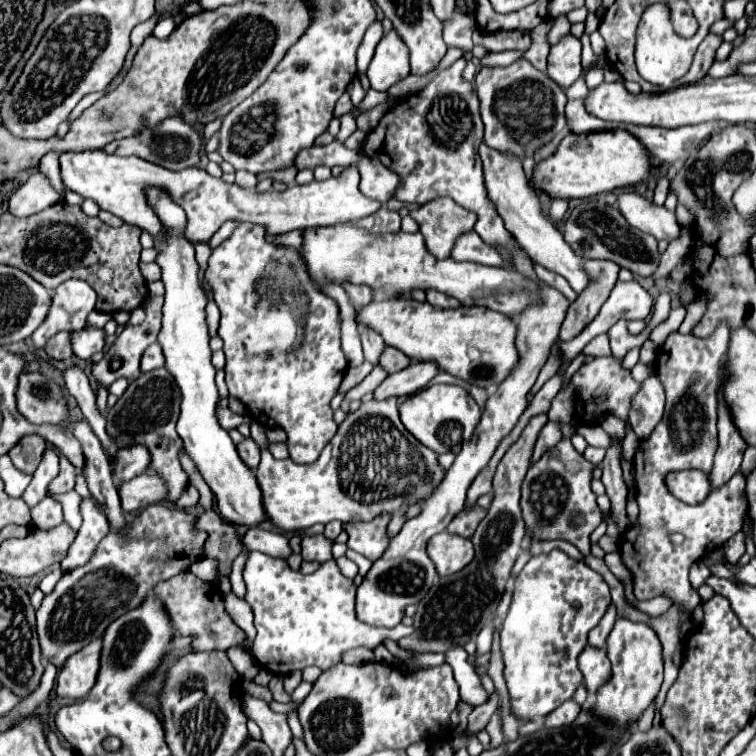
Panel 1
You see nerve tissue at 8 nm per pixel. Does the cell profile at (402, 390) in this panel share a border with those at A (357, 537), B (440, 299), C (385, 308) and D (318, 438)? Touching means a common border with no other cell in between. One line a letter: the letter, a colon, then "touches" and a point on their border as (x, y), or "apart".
A: apart
B: apart
C: touches (428, 361)
D: apart

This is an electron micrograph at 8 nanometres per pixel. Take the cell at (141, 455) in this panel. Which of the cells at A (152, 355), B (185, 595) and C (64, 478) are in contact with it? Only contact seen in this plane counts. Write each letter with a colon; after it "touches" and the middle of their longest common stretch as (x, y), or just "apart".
A: apart
B: apart
C: apart

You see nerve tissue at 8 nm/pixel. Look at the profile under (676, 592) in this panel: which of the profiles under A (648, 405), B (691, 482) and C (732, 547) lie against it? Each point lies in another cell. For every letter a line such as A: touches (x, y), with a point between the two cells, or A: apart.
A: touches (664, 404)
B: touches (676, 496)
C: touches (730, 538)

